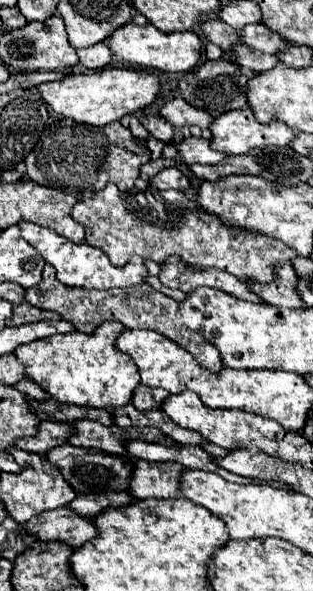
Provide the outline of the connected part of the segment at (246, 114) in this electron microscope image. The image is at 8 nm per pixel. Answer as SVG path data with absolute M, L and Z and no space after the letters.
M235 109L229 113L221 113L213 123L211 129L211 147L225 155L241 155L255 147L287 147L295 133L281 125L279 121L259 123L251 109Z

